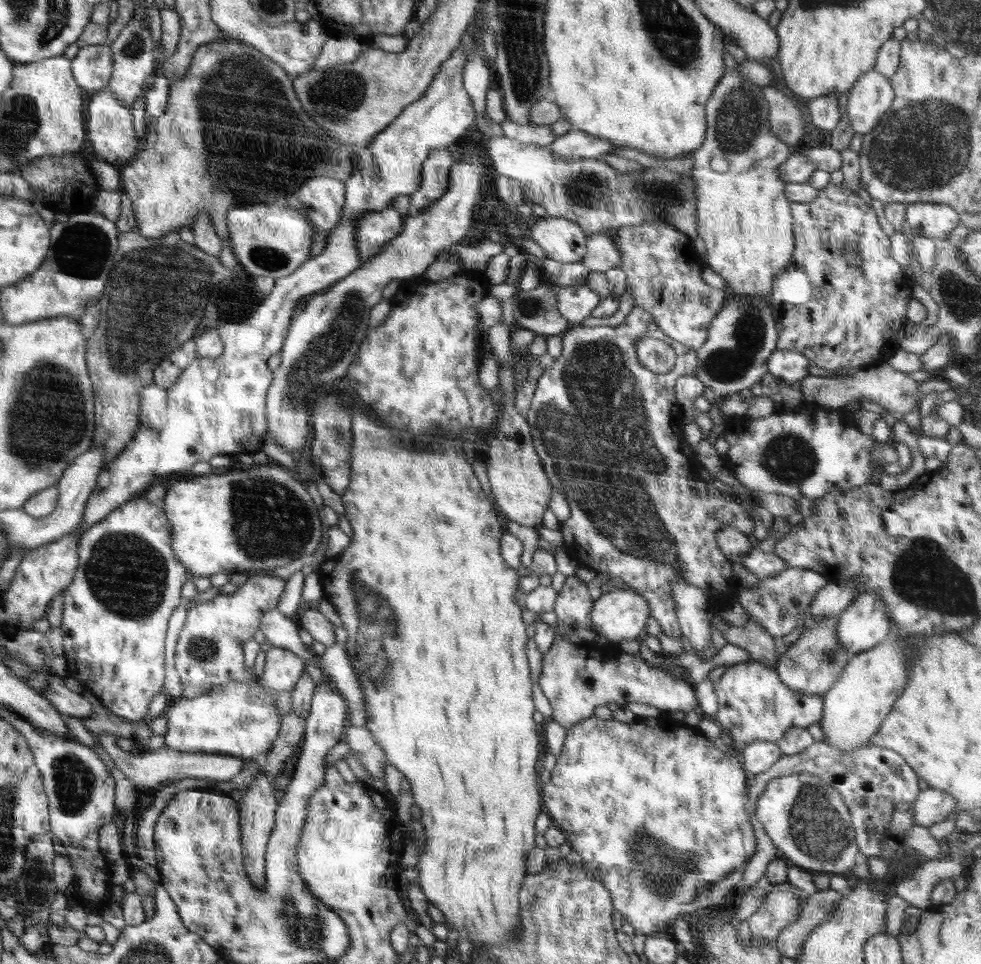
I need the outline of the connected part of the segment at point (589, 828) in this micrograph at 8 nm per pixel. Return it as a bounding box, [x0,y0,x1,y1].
[541,715,757,936]

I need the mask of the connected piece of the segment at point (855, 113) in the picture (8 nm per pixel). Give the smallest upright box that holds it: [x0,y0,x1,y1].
[847,70,895,135]

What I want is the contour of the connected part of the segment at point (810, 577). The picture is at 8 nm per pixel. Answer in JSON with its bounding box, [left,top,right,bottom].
[737,568,827,639]

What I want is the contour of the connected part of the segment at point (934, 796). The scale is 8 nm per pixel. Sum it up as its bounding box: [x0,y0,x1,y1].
[913,788,956,830]

